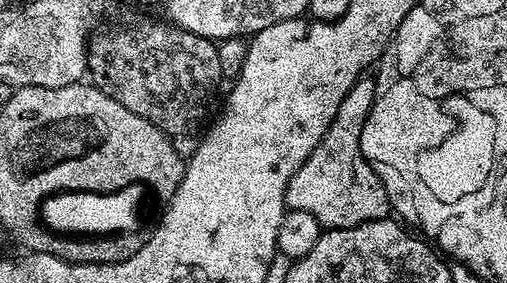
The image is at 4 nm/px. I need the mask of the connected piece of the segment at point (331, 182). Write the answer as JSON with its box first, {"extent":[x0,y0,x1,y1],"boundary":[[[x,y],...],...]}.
{"extent":[286,78,391,230],"boundary":[[[360,78],[351,88],[350,94],[341,102],[341,106],[337,110],[325,138],[321,138],[317,150],[313,150],[313,154],[309,154],[309,158],[295,171],[293,178],[289,178],[287,183],[286,207],[305,210],[305,214],[313,214],[313,218],[317,218],[317,222],[324,230],[352,228],[370,220],[381,220],[388,215],[391,208],[391,199],[387,196],[387,187],[383,185],[383,179],[379,177],[378,171],[372,163],[362,156],[361,150],[362,127],[365,126],[366,116],[369,114],[370,108],[374,106],[375,99],[374,79]]]}

